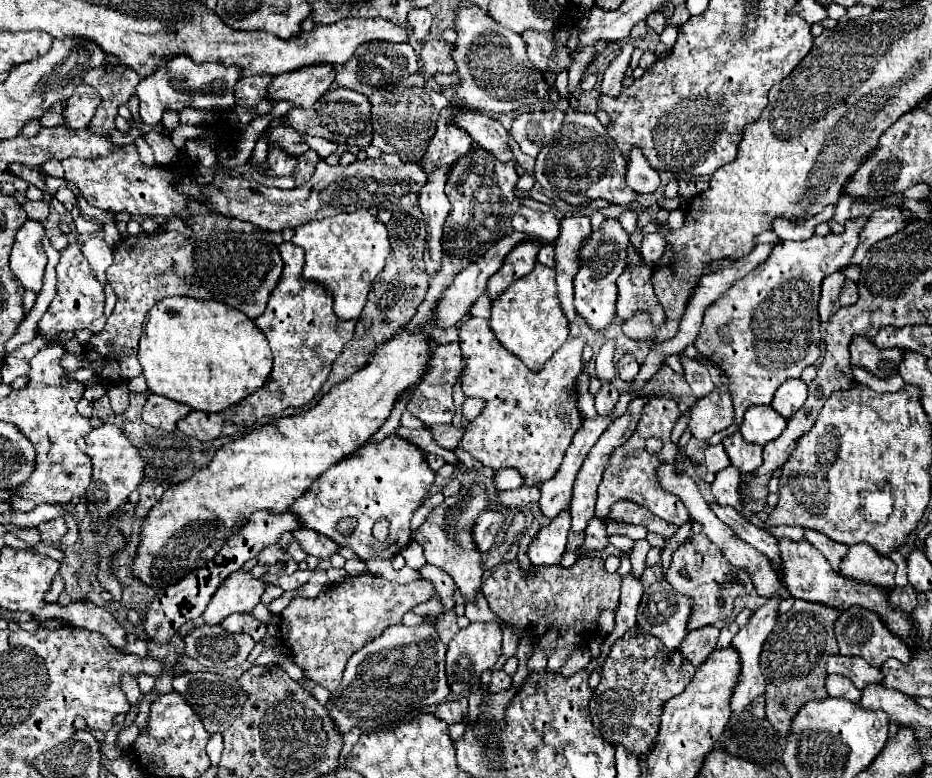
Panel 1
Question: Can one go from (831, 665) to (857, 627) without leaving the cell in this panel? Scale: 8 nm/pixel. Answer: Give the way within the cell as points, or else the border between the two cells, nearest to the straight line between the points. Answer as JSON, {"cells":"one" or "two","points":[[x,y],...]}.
{"cells":"two","points":[[839,653],[842,654],[842,656],[861,656],[862,658],[864,658],[866,662],[869,662],[872,666],[880,667]]}

